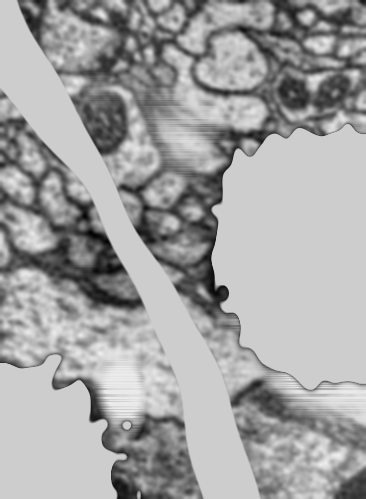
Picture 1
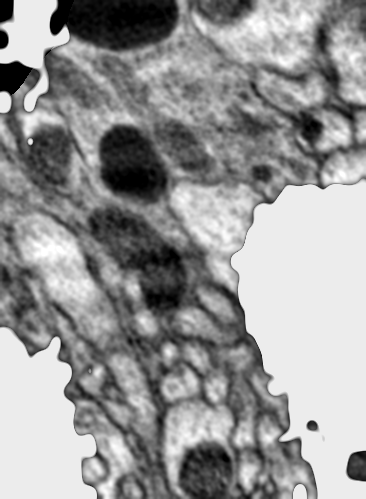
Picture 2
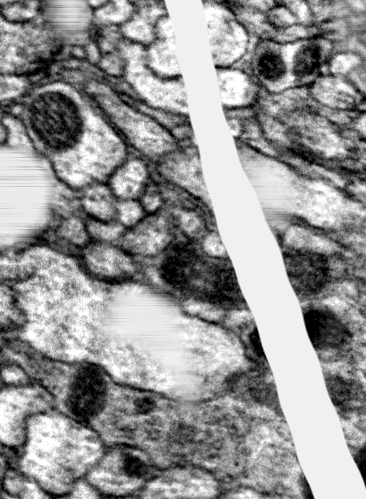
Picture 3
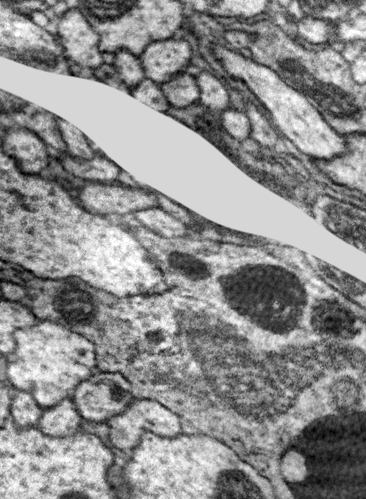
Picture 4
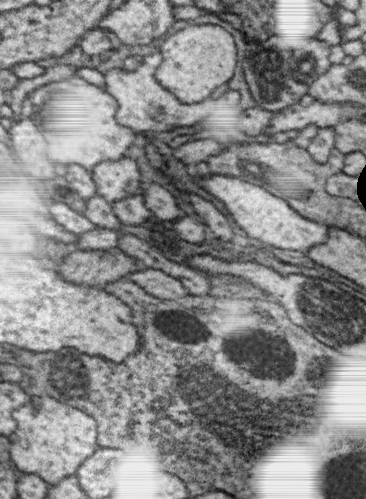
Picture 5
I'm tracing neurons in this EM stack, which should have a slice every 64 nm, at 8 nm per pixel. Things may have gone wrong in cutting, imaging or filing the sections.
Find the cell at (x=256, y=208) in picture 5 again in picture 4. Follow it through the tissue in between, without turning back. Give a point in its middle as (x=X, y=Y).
(x=296, y=119)

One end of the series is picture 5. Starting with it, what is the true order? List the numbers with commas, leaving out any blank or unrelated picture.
5, 4, 2, 1, 3

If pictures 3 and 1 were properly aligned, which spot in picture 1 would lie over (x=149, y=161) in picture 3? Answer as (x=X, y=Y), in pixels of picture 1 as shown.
(x=192, y=173)

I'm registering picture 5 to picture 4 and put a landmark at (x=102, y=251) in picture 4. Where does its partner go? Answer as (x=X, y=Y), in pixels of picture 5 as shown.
(x=97, y=321)

